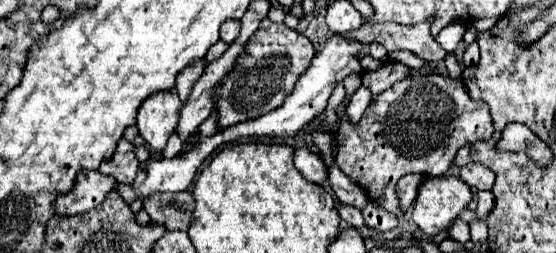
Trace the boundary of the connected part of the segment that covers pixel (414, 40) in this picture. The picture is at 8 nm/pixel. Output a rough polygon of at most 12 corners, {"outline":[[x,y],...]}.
{"outline":[[430,23],[362,24],[348,38],[408,50],[426,62],[446,56]]}

